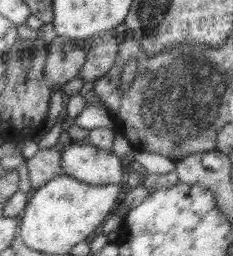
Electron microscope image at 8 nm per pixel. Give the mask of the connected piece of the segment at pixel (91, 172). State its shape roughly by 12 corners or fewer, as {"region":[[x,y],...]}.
{"region":[[91,144],[61,148],[61,173],[91,185],[119,184],[121,159]]}

